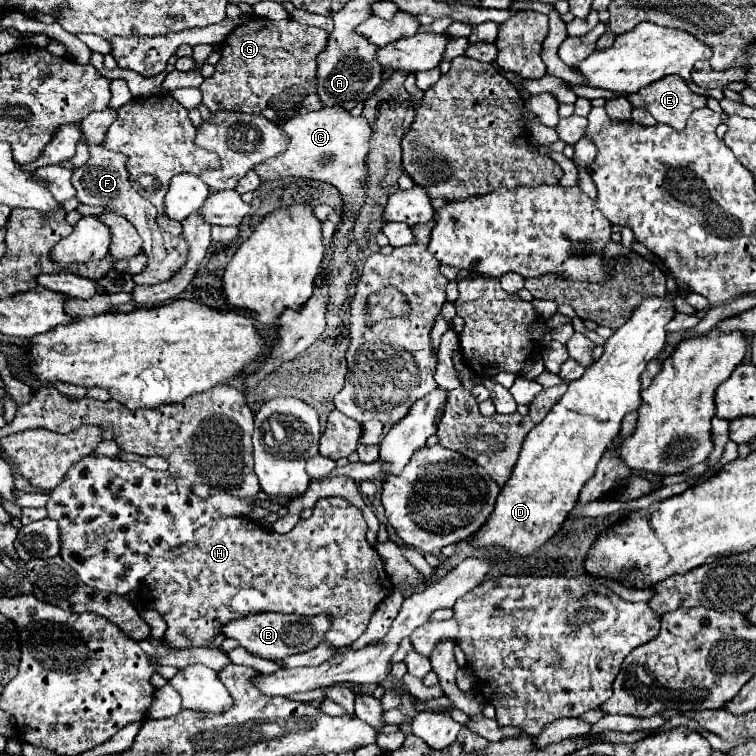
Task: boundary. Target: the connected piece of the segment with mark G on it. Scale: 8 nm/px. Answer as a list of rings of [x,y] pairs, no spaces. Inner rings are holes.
[[[251,15],[235,27],[219,45],[221,59],[215,73],[201,83],[203,105],[209,111],[221,107],[241,113],[257,113],[271,121],[287,121],[295,115],[323,109],[317,95],[317,53],[323,51],[329,33],[301,25],[295,19],[271,21]]]

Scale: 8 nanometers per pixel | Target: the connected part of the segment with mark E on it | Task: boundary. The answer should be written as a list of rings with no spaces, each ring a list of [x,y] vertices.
[[[659,79],[649,87],[629,95],[633,107],[647,109],[657,123],[667,123],[681,131],[695,109],[707,107],[707,97],[693,93],[683,79]]]

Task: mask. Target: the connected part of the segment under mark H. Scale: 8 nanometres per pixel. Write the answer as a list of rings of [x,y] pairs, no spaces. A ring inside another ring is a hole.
[[[341,497],[319,499],[313,507],[309,519],[301,519],[289,533],[275,533],[263,527],[261,521],[247,517],[221,517],[207,523],[195,531],[193,541],[169,549],[159,561],[159,565],[145,577],[139,599],[143,607],[151,607],[161,613],[167,623],[165,641],[171,649],[205,647],[211,637],[219,633],[217,629],[231,621],[253,613],[277,611],[295,613],[301,617],[327,615],[331,617],[331,627],[327,629],[323,641],[331,643],[335,651],[347,649],[355,639],[367,631],[367,625],[377,611],[379,603],[391,593],[391,579],[383,569],[383,559],[373,545],[367,543],[367,523],[361,511]]]

